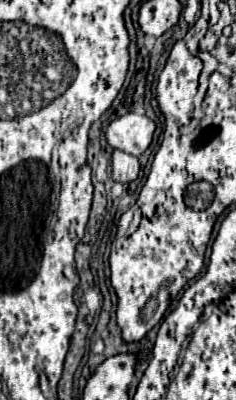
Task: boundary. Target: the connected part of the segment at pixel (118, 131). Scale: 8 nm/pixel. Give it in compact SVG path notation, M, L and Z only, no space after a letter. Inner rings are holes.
M128 112L108 124L106 142L116 150L140 156L150 146L154 130L156 124L148 116Z

